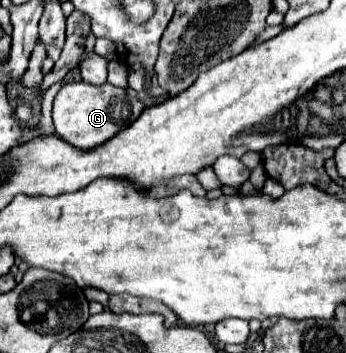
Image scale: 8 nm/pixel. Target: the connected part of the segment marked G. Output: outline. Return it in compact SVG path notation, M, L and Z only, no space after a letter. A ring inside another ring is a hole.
M79 80L79 82L69 82L59 90L53 102L51 116L53 116L53 126L59 138L67 140L69 144L81 150L89 150L103 144L111 136L115 136L119 130L135 122L139 114L143 112L143 108L145 106L137 98L129 96L125 88L117 88L109 82L101 86L93 86L89 82Z

